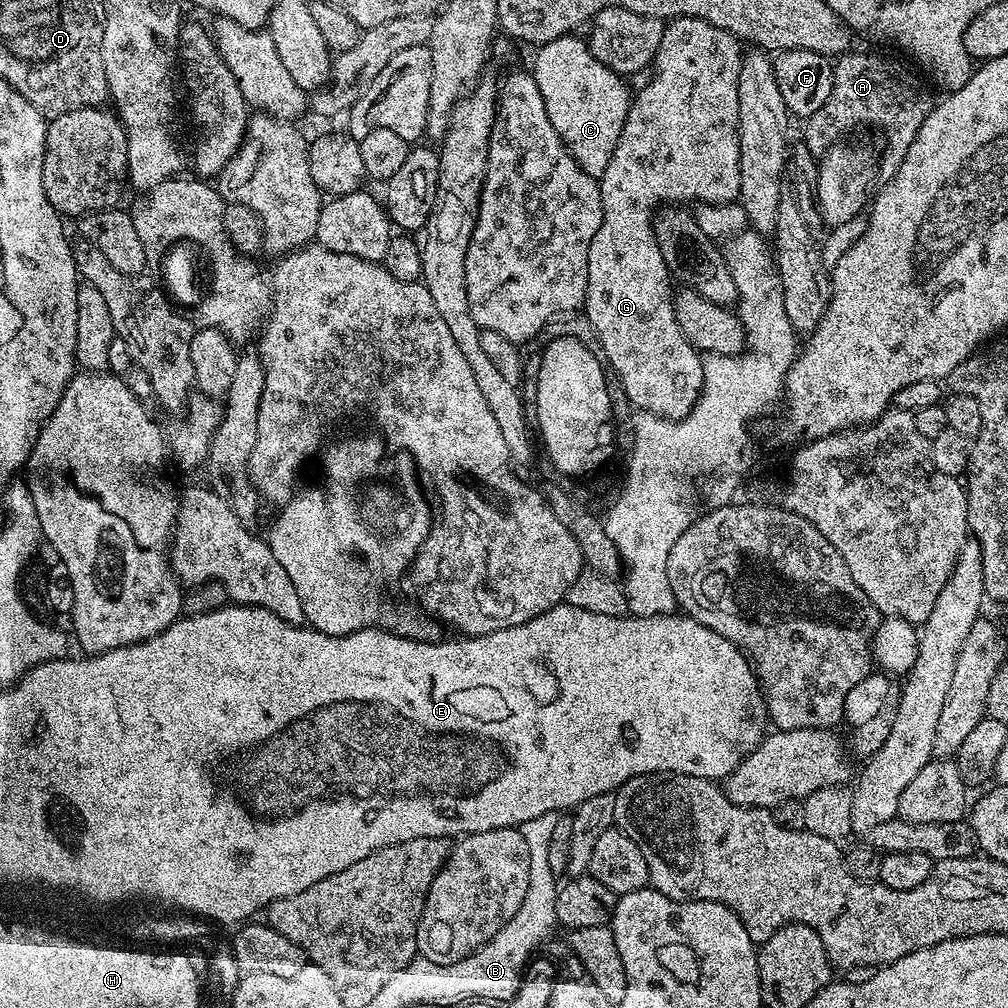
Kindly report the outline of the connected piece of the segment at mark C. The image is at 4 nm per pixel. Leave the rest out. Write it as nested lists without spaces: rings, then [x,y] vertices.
[[[576,34],[559,36],[557,40],[539,45],[535,49],[536,61],[530,65],[530,71],[538,82],[542,102],[546,102],[546,114],[550,118],[550,126],[558,130],[558,138],[562,138],[568,153],[575,158],[578,166],[586,170],[586,174],[599,178],[614,154],[614,146],[618,146],[618,138],[628,117],[630,89],[625,77],[602,66],[602,62],[598,62],[598,58],[594,58],[594,54],[588,49],[587,43],[578,37]]]

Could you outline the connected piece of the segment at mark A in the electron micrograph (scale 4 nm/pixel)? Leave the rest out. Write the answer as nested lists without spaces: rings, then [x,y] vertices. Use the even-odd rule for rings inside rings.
[[[849,50],[835,61],[832,73],[834,74],[834,86],[830,90],[830,98],[814,114],[810,114],[803,121],[804,134],[802,140],[815,154],[823,154],[834,144],[841,143],[847,132],[855,130],[859,124],[873,124],[884,131],[884,157],[879,157],[878,172],[881,177],[890,178],[898,170],[898,166],[906,158],[906,150],[910,150],[910,142],[922,130],[922,122],[931,114],[934,100],[928,97],[928,92],[899,64],[888,56],[875,56],[872,52],[856,52]]]

